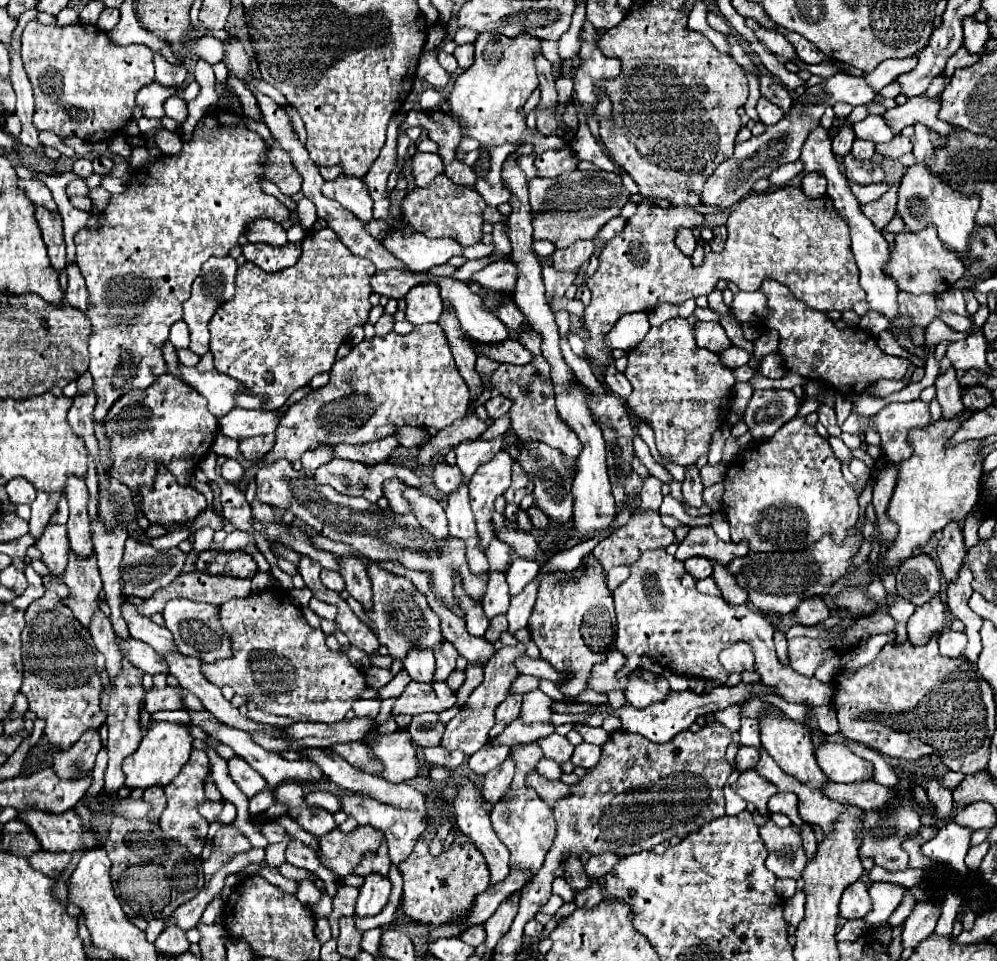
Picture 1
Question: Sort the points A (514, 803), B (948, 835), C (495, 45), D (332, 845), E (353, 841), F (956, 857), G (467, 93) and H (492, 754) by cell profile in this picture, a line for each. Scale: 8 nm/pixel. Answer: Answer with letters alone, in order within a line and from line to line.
A
B F
C G
D E
H

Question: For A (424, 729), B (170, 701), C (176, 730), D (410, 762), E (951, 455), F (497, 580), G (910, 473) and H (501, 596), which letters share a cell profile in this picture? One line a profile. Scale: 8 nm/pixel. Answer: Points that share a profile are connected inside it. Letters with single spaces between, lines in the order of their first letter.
A
B
C
D
E G
F H

